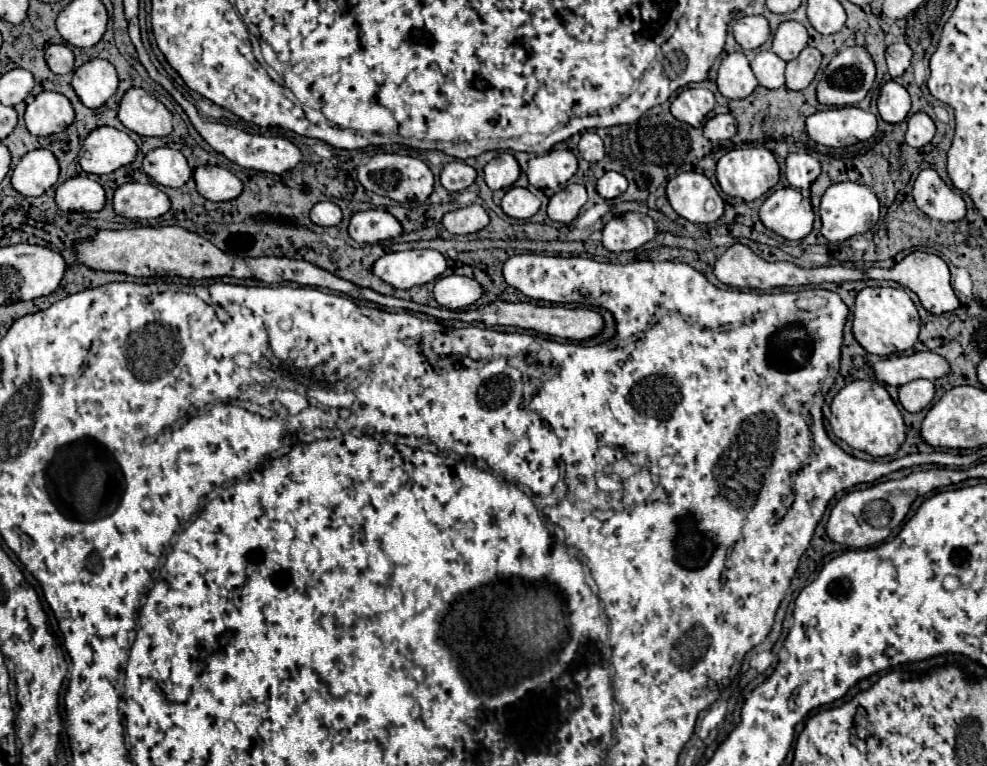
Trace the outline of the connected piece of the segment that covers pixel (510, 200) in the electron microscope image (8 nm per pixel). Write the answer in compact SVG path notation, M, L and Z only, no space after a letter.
M512 187L502 197L502 211L514 219L530 219L540 209L540 199L524 187Z

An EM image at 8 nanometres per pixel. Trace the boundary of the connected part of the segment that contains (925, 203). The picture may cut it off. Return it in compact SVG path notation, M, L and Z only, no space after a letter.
M924 169L916 177L914 201L922 213L944 223L960 221L966 215L964 199L954 193L934 169Z

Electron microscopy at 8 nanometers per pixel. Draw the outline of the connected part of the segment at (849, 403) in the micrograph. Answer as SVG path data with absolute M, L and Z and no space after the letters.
M852 381L838 391L832 405L830 425L836 437L846 441L850 447L866 451L872 457L894 455L906 439L906 425L900 409L888 395L886 387L878 381Z

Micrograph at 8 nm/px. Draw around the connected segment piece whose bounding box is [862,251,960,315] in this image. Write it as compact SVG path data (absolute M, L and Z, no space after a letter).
M912 251L910 255L906 255L900 263L896 263L892 269L882 269L882 267L872 267L864 273L862 279L876 279L876 281L896 281L908 289L912 289L918 297L920 297L920 303L924 305L924 309L928 309L930 313L934 315L942 315L946 311L954 311L960 301L950 285L950 271L948 271L948 265L938 257L938 255L932 255L932 253L924 253L924 251Z

